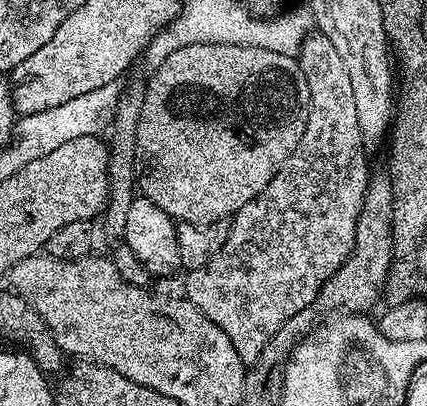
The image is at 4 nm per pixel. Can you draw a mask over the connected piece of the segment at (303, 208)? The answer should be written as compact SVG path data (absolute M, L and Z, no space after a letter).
M312 33L300 46L298 62L306 77L306 85L310 89L308 120L306 129L302 133L302 141L298 141L294 153L282 165L282 169L278 169L278 173L272 178L270 185L266 185L266 189L262 189L262 193L258 193L258 197L244 206L231 220L228 240L222 245L219 253L208 262L207 268L203 271L187 272L188 280L184 283L183 294L207 319L214 321L214 325L218 325L218 329L222 329L222 333L226 333L226 337L230 337L230 345L234 345L234 349L238 349L238 357L242 357L245 365L251 365L258 361L258 357L262 353L262 349L266 349L270 337L274 337L274 333L278 333L278 329L282 329L282 325L286 325L286 321L290 321L290 317L294 317L294 313L310 307L313 301L319 297L322 285L326 285L328 278L348 260L354 249L354 233L358 229L358 215L362 213L362 201L366 197L370 178L368 159L364 156L366 144L358 129L358 109L354 109L354 89L350 86L350 72L346 70L346 65L342 62L338 49L334 49L334 45L330 45L330 41L325 35Z

